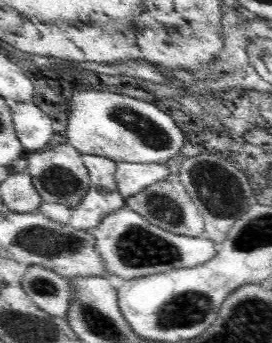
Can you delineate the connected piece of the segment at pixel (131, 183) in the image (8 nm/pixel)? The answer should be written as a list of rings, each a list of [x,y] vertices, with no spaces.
[[[116,162],[116,166],[115,179],[124,198],[136,194],[155,182],[173,179],[168,164]]]

